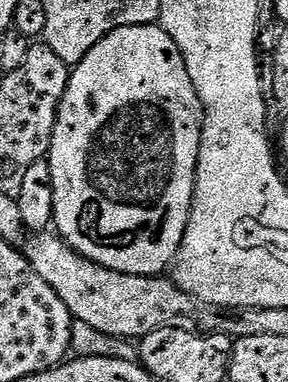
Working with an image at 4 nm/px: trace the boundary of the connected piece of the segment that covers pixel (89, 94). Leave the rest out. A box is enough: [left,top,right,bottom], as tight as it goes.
[47,25,205,276]

